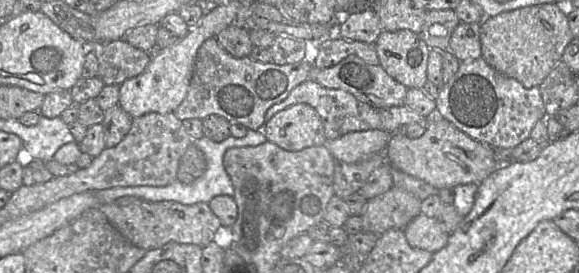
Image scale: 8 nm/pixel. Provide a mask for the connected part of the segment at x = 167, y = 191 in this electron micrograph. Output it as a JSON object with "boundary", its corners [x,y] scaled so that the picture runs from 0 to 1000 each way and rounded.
{"boundary":[[[428,473],[427,491],[418,505],[394,502],[382,520],[370,520],[364,509],[351,498],[345,509],[335,509],[333,524],[352,560],[358,612],[352,637],[328,674],[313,670],[309,659],[302,659],[297,670],[280,681],[223,681],[223,685],[199,685],[164,703],[164,718],[169,729],[169,762],[174,751],[195,744],[199,733],[209,722],[235,722],[257,740],[278,740],[297,736],[318,751],[332,751],[339,744],[361,744],[370,722],[390,714],[404,718],[404,685],[397,648],[394,645],[385,608],[385,571],[389,557],[397,542],[446,535],[461,516],[454,491],[454,476],[447,480]]]}

